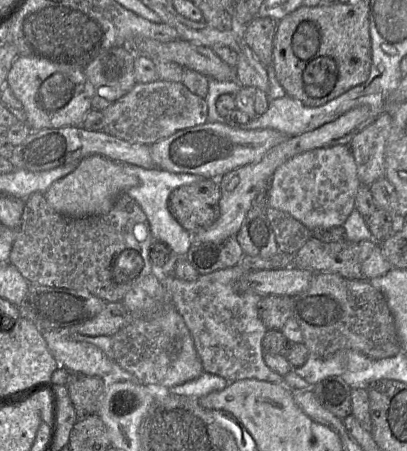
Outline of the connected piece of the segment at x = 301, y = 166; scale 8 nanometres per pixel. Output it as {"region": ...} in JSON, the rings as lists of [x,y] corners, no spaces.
{"region":[[[349,145],[316,148],[291,157],[275,170],[268,188],[268,205],[289,213],[309,230],[342,226],[355,209],[360,186]]]}

